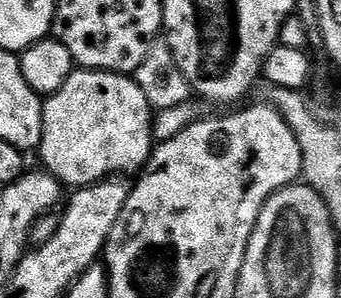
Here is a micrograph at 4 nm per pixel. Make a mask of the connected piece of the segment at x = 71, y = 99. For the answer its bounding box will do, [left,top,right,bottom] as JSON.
[37,69,153,188]

